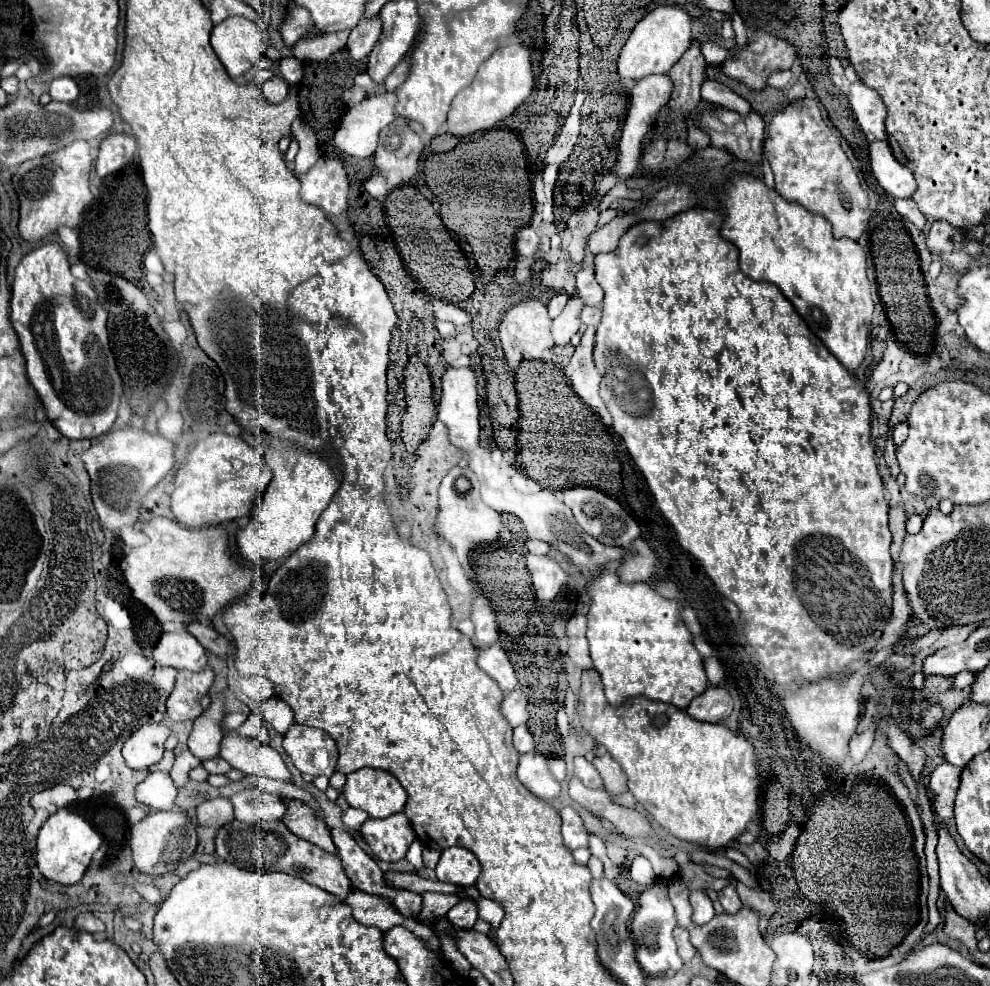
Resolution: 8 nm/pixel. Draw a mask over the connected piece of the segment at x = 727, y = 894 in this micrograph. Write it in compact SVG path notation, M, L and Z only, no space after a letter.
M734 885L724 887L724 889L718 893L718 897L720 897L720 903L722 903L722 907L724 907L726 913L738 913L738 911L742 909L742 901L738 899Z

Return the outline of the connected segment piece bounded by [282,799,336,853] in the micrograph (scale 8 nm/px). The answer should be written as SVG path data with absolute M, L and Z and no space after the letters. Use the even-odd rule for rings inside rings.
M288 799L282 821L294 835L318 845L328 853L336 853L336 845L330 837L330 829L326 827L322 817L316 817L314 809L308 803L298 799Z

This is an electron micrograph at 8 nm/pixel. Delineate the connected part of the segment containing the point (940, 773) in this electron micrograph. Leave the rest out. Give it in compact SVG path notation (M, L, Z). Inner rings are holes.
M950 763L938 765L934 771L930 771L930 789L934 791L934 811L940 819L950 819L954 813L954 797L960 785L962 769L954 767Z

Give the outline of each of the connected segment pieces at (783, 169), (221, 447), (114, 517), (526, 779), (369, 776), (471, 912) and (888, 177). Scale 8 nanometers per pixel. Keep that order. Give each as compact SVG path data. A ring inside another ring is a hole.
M798 99L782 107L770 121L764 153L774 173L776 191L788 201L798 201L812 213L824 215L834 229L834 237L860 239L868 227L868 195L840 147L840 139L824 123L814 99Z
M212 433L202 439L176 471L174 491L170 495L170 511L178 523L186 527L204 527L252 515L264 489L272 479L272 471L256 449L242 437Z
M112 429L82 453L84 467L92 479L92 501L102 527L118 531L122 525L138 521L142 497L162 481L174 465L174 443L160 433Z
M538 751L522 753L520 755L520 765L518 765L518 779L520 783L532 791L540 799L552 799L558 795L558 781L552 777L546 757Z
M362 767L346 777L342 789L350 807L364 809L370 817L386 819L400 813L408 801L406 789L394 775L374 767Z
M462 899L458 905L454 905L448 913L446 913L448 921L458 927L458 929L472 929L474 921L478 919L478 909L474 905L474 901L470 899Z
M886 141L870 143L870 167L880 187L892 197L910 199L914 195L916 181L912 171L892 157L892 151L888 149Z

